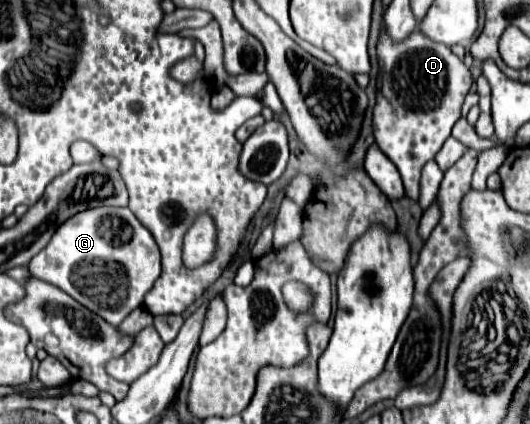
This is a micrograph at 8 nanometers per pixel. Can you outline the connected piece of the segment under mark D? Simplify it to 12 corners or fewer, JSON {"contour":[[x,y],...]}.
{"contour":[[380,27],[374,137],[410,199],[472,73],[420,31]]}

